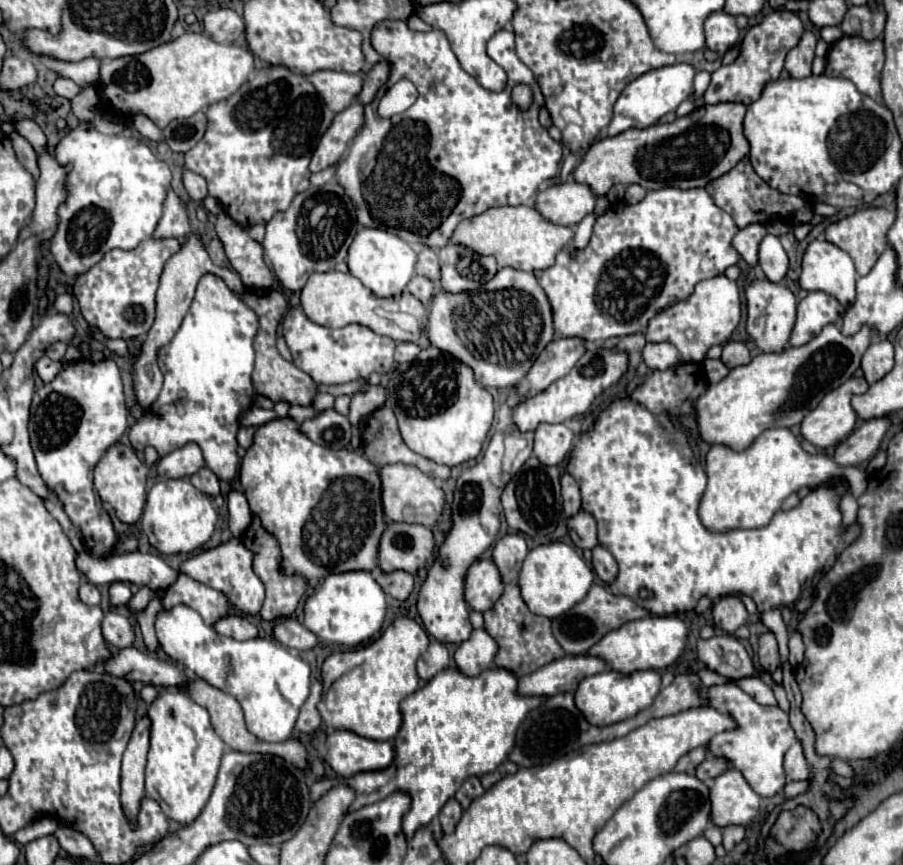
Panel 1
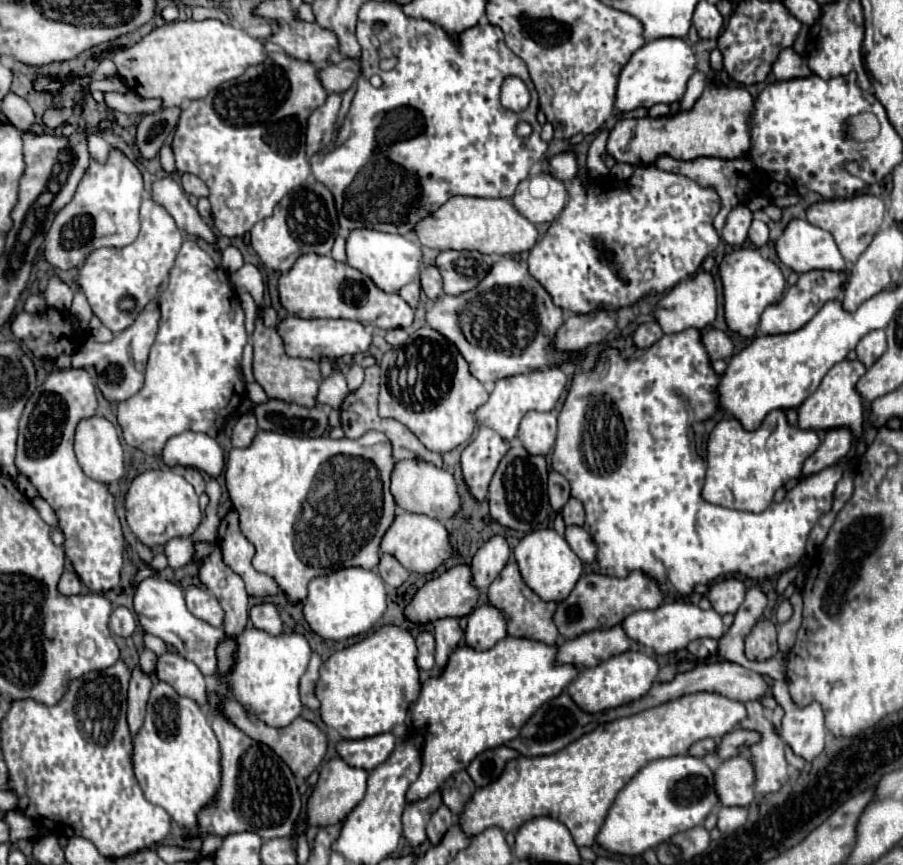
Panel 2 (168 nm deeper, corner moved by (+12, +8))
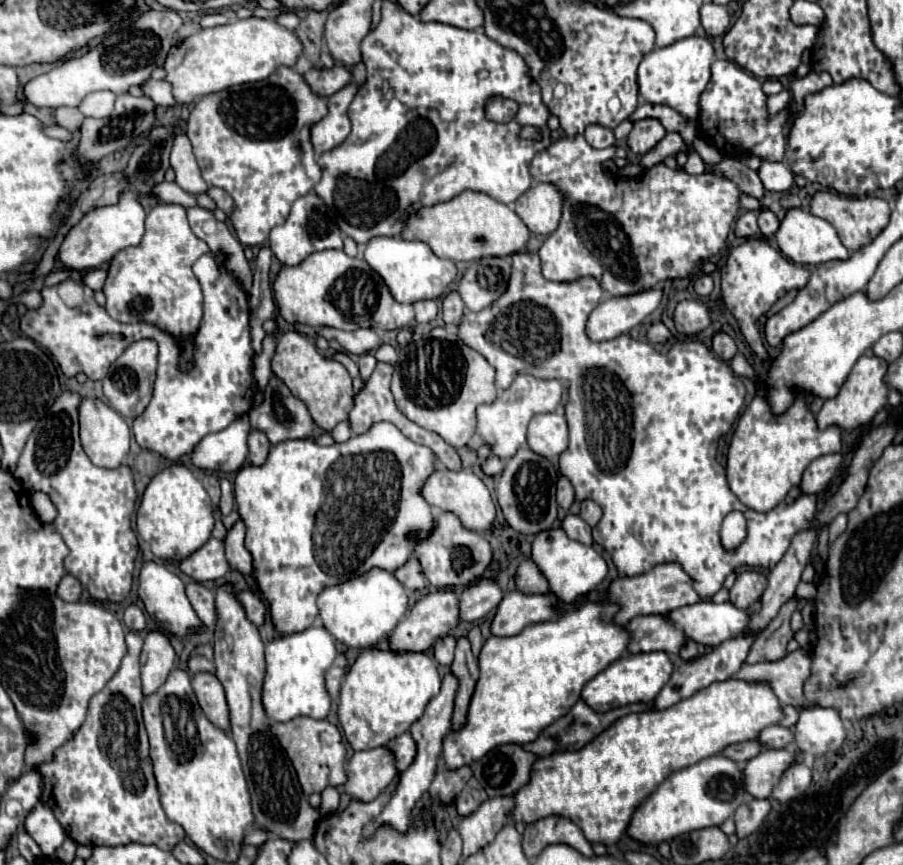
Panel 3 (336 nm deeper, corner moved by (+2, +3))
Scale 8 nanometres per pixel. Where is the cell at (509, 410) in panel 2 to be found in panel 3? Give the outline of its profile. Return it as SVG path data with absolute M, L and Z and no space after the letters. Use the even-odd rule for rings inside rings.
M519 375L513 385L499 393L499 397L493 403L477 407L477 433L483 439L485 445L491 447L491 451L499 459L509 459L517 453L519 447L525 445L525 433L527 423L537 413L551 413L557 409L561 401L563 385L559 381L545 381L537 379L533 375Z

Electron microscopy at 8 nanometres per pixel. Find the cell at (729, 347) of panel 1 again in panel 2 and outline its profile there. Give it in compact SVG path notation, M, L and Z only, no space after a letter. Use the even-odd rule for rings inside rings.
M709 328L705 334L703 334L703 344L705 344L705 350L711 358L711 362L715 360L729 360L733 356L733 342L731 338L717 330L717 328Z

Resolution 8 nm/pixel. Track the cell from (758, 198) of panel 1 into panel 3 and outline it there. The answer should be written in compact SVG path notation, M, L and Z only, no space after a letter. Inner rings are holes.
M697 139L697 141L695 141L695 145L697 145L697 153L701 155L701 159L705 161L705 165L707 165L707 167L711 167L711 165L715 165L715 163L719 163L719 161L723 159L723 155L721 155L715 147L707 145L705 141Z

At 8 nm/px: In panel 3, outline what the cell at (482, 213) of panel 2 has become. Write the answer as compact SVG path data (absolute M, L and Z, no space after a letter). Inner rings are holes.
M463 191L445 203L421 207L417 213L409 215L401 237L427 243L439 257L473 261L483 257L505 257L521 251L527 245L529 229L509 205L499 203L481 191Z

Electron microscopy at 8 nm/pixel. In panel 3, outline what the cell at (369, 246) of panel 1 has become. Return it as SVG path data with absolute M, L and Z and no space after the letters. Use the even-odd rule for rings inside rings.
M375 237L367 243L365 261L387 283L391 295L399 303L415 303L421 299L441 299L449 285L457 279L457 265L451 259L437 257L423 241L407 241L403 237Z

